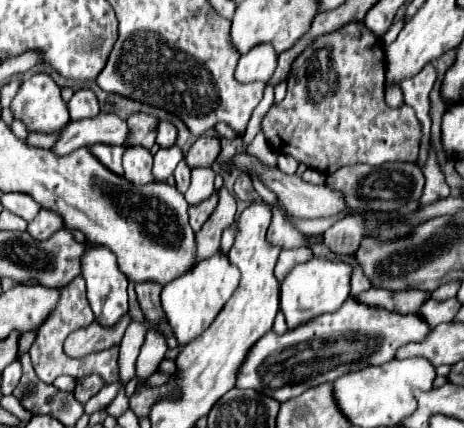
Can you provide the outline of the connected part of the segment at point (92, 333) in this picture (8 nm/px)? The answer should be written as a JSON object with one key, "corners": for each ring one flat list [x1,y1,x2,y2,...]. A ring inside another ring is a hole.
{"corners":[[126,313,114,327,102,327,100,323,90,323,90,327,84,327,82,331,74,331,68,335,64,349,70,357,84,357,94,351,102,351,106,347,112,347,120,343,126,327,130,325,132,317]]}

